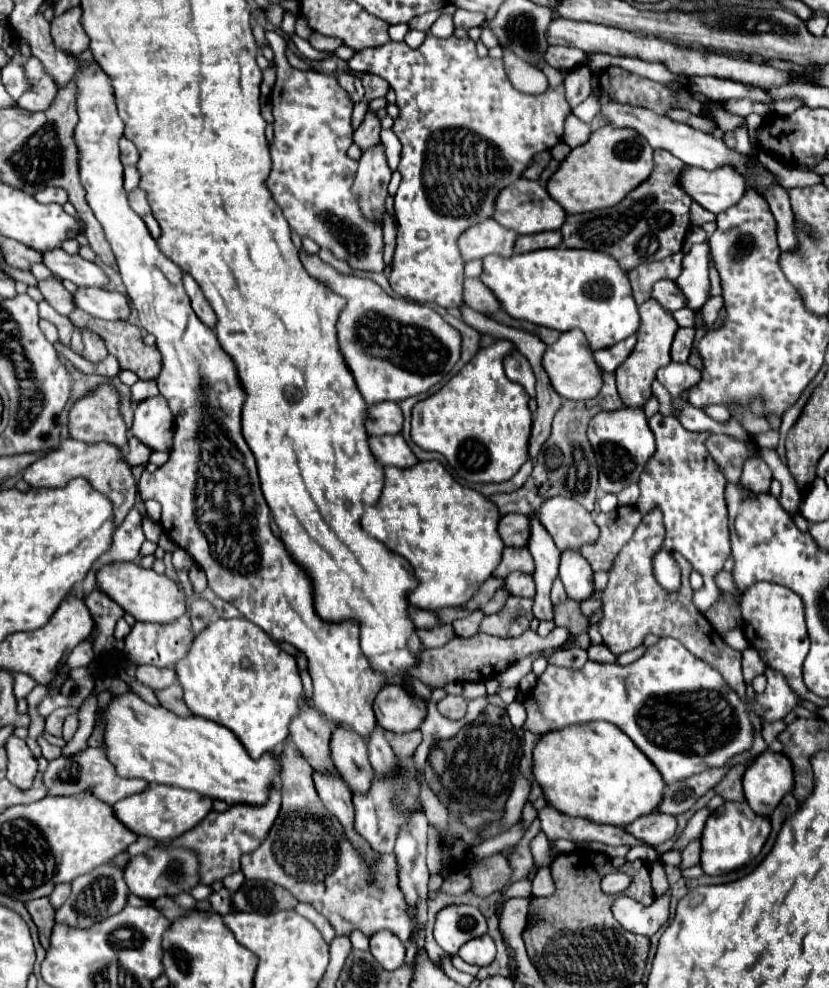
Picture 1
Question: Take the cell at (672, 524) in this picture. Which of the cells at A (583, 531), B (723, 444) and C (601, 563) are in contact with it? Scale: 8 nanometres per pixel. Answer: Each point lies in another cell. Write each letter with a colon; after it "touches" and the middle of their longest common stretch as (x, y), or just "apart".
A: apart
B: touches (715, 460)
C: touches (638, 509)

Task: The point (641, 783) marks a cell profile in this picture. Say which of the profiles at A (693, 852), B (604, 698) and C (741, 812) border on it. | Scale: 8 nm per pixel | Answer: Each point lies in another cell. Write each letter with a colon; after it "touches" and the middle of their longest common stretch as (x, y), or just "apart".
A: apart
B: touches (623, 733)
C: apart

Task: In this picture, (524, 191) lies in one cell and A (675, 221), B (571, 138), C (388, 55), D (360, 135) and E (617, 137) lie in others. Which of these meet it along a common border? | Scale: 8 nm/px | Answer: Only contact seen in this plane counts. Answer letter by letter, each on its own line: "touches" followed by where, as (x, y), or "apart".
A: touches (563, 223)
B: apart
C: touches (498, 191)
D: apart
E: touches (554, 199)

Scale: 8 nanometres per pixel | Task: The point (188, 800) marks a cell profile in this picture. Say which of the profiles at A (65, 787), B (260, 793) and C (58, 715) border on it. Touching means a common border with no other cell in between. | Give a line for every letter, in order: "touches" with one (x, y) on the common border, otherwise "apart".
A: touches (131, 794)
B: touches (183, 789)
C: apart

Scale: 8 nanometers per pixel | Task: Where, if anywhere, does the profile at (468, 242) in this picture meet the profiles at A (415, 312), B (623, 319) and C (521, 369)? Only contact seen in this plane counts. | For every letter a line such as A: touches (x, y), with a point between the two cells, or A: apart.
A: apart
B: touches (497, 255)
C: apart

